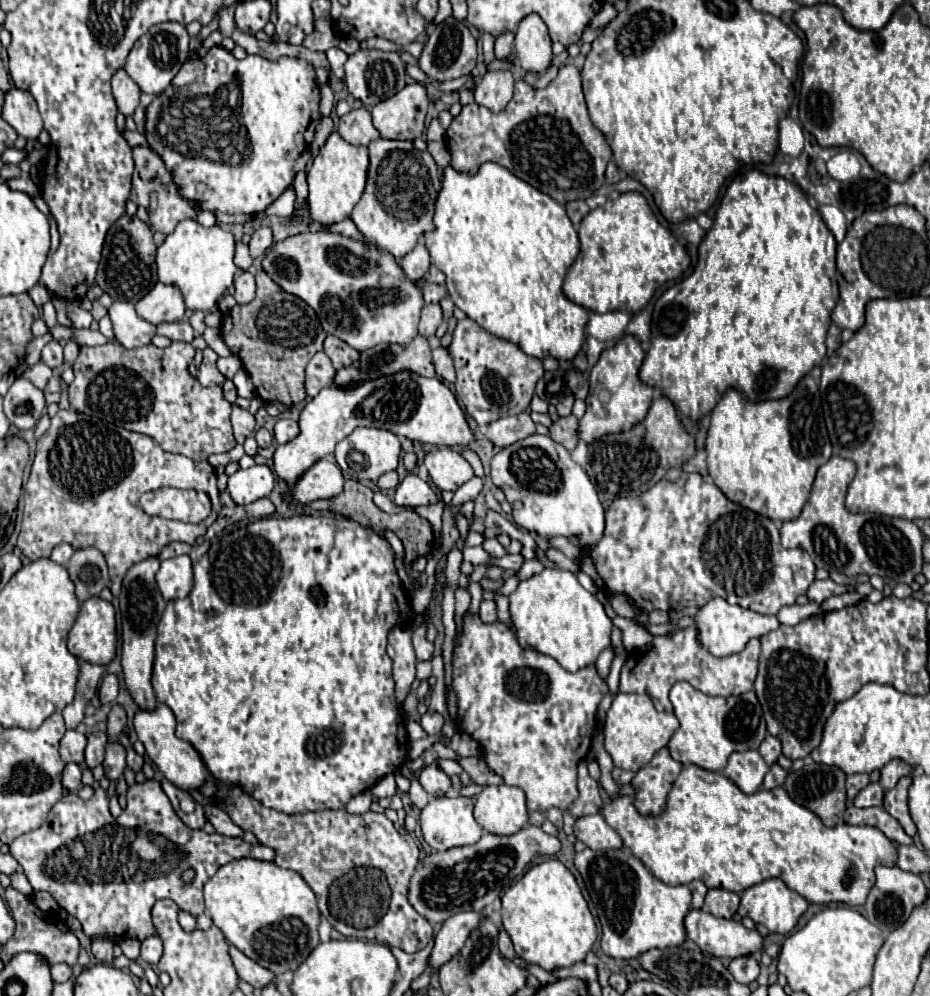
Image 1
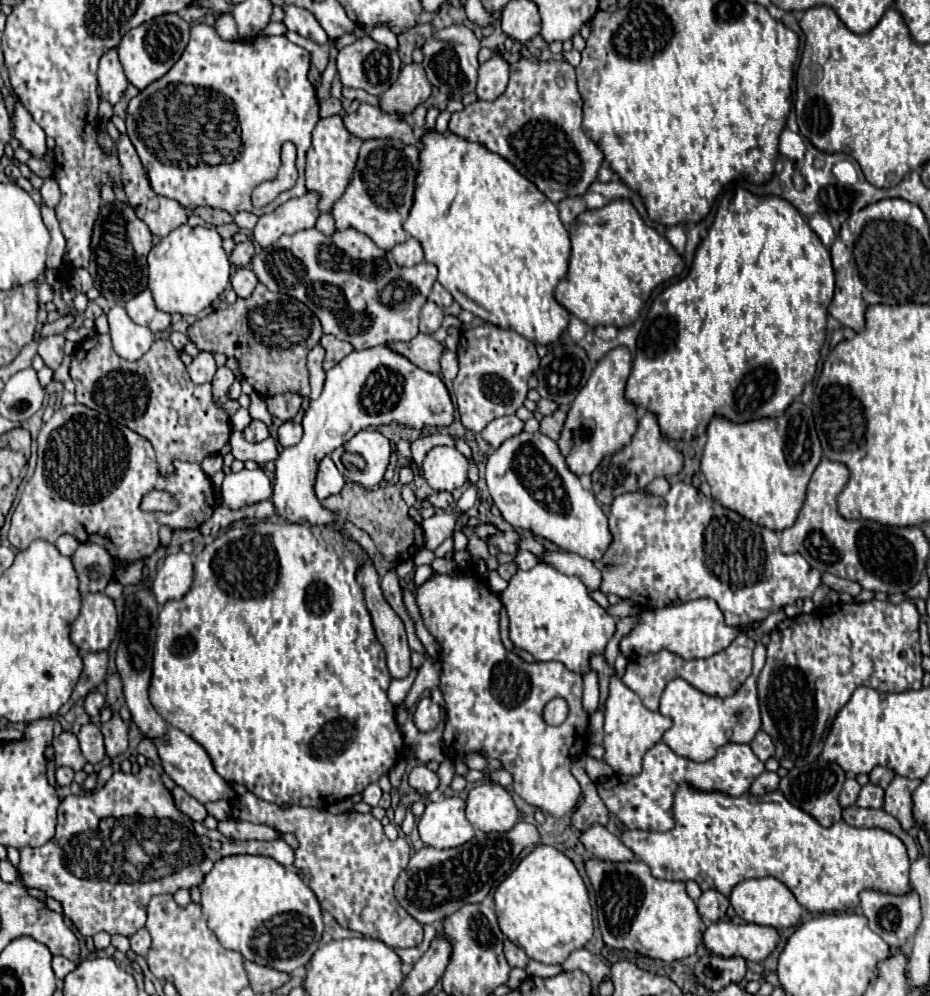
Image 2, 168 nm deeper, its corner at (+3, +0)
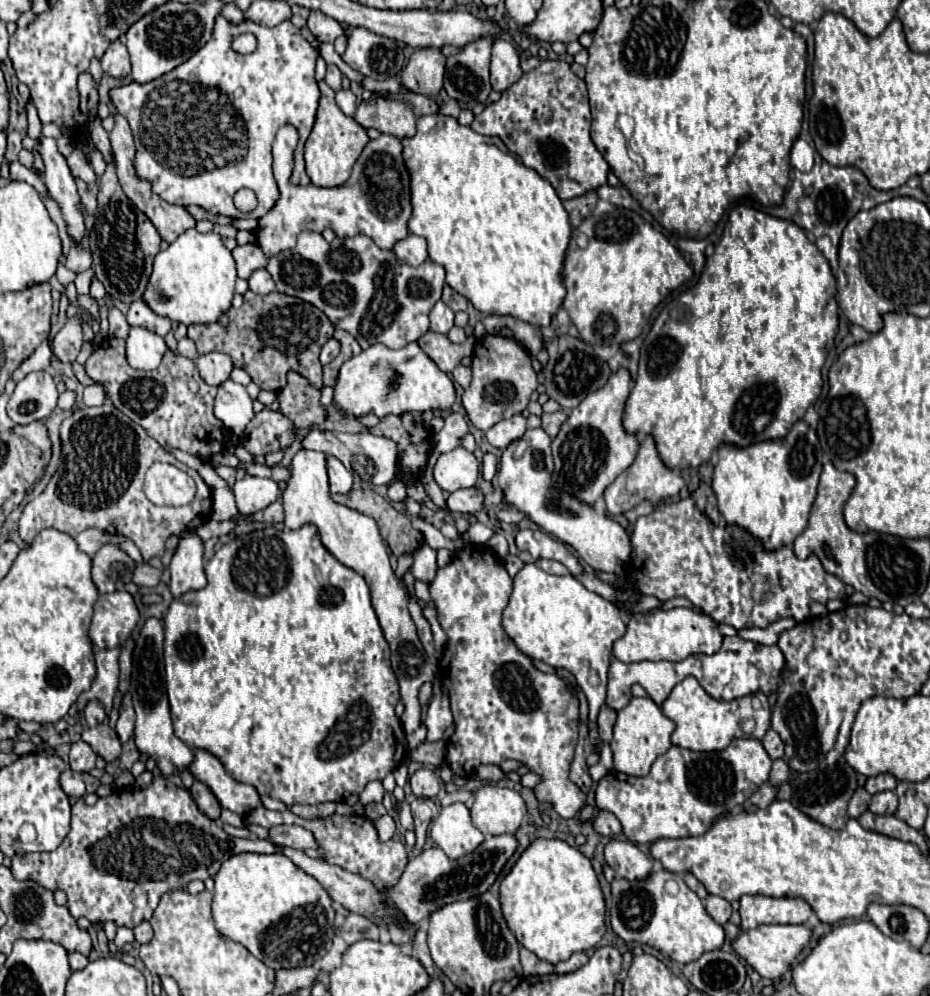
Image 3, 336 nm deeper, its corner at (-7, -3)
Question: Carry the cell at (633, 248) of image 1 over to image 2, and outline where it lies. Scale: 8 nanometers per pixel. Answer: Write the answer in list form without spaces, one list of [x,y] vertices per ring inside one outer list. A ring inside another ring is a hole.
[[[612,200],[598,210],[586,210],[584,214],[580,214],[576,218],[574,228],[570,230],[570,242],[572,242],[572,252],[570,252],[568,274],[556,286],[554,296],[558,304],[562,304],[572,316],[580,318],[590,328],[630,326],[638,318],[642,304],[649,299],[654,288],[674,278],[676,272],[684,270],[684,260],[680,258],[680,254],[672,248],[672,244],[664,236],[660,236],[654,228],[644,224],[644,220],[638,216],[630,200]]]

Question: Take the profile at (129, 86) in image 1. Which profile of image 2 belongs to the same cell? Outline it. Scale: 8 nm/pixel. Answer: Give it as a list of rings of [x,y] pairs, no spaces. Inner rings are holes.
[[[108,50],[104,52],[104,56],[100,58],[100,68],[98,68],[98,88],[100,88],[100,96],[104,100],[108,100],[110,104],[116,104],[122,96],[122,92],[126,90],[128,80],[124,76],[122,64],[118,60],[116,50]]]

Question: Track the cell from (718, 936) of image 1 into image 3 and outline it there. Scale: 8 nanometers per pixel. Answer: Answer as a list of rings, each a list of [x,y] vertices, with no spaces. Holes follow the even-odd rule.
[[[758,925],[750,931],[740,931],[738,937],[732,941],[732,949],[746,959],[762,977],[778,979],[782,977],[796,955],[808,945],[810,929],[806,925]]]

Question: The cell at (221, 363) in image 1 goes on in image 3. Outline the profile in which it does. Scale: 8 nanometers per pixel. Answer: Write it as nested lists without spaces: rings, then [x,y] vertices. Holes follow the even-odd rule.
[[[226,379],[218,387],[218,395],[214,401],[214,415],[224,423],[224,427],[230,431],[232,443],[238,441],[238,437],[244,433],[244,427],[254,417],[252,411],[252,399],[244,385],[234,383],[232,379]]]

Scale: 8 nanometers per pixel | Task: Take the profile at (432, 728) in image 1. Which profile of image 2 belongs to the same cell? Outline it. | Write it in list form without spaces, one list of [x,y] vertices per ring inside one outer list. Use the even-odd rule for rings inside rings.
[[[430,696],[420,698],[418,704],[416,704],[414,722],[416,722],[416,726],[418,726],[420,732],[434,730],[440,724],[440,706]]]

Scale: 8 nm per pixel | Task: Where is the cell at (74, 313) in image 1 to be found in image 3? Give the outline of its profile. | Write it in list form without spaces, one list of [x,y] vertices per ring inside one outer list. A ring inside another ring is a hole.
[[[44,339],[44,341],[40,343],[40,347],[14,371],[12,379],[14,379],[14,381],[20,381],[24,375],[28,375],[28,373],[32,373],[32,371],[42,371],[42,369],[46,369],[46,367],[50,365],[50,357],[52,357],[52,349],[50,349],[48,339]]]

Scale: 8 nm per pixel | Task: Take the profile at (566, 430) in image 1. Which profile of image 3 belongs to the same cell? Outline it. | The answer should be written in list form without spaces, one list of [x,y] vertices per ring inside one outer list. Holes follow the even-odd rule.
[[[558,411],[558,413],[544,413],[542,415],[542,429],[554,439],[554,435],[558,435],[562,423],[568,419],[568,415],[564,411]]]

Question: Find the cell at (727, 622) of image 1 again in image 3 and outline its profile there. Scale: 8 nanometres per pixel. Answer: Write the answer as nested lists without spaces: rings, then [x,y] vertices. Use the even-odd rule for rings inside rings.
[[[674,607],[668,611],[652,609],[646,613],[632,615],[626,627],[626,633],[614,641],[614,657],[622,663],[636,663],[636,661],[682,661],[690,655],[704,653],[714,655],[722,647],[722,633],[718,623],[706,615],[696,613],[690,607]]]

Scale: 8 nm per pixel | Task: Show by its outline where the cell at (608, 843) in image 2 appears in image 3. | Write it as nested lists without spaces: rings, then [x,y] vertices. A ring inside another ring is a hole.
[[[612,839],[604,849],[604,857],[616,871],[616,877],[644,879],[652,871],[652,859],[626,839]]]

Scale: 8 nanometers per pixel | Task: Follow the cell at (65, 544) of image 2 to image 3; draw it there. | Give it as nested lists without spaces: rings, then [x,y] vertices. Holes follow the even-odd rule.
[[[86,529],[80,535],[76,535],[74,541],[78,543],[80,551],[84,551],[86,555],[92,557],[102,545],[106,545],[110,541],[110,535],[104,531],[98,531],[98,529]]]

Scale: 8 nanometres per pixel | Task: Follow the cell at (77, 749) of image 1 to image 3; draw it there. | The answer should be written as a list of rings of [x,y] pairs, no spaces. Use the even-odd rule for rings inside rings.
[[[84,741],[72,743],[70,767],[72,767],[72,771],[78,771],[78,773],[88,773],[96,767],[96,753],[90,749],[88,743],[84,743]]]

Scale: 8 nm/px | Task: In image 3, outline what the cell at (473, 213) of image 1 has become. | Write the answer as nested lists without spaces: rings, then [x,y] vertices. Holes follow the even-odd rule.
[[[426,115],[420,117],[416,123],[418,131],[414,137],[404,139],[404,159],[406,159],[406,167],[410,171],[412,183],[412,219],[408,223],[410,233],[420,235],[428,241],[428,255],[434,263],[442,265],[446,269],[446,283],[458,291],[460,295],[464,295],[478,311],[488,313],[488,315],[512,315],[516,319],[522,319],[534,327],[550,327],[552,317],[558,313],[558,309],[562,307],[562,299],[566,297],[566,287],[564,287],[564,279],[562,279],[562,263],[566,259],[566,251],[568,251],[568,243],[572,237],[572,227],[570,227],[570,219],[568,213],[560,201],[560,197],[556,195],[554,187],[542,179],[536,171],[528,169],[516,155],[504,151],[504,147],[500,147],[498,143],[494,143],[490,137],[480,135],[476,131],[472,131],[470,127],[462,127],[454,117],[444,117],[444,115]]]

